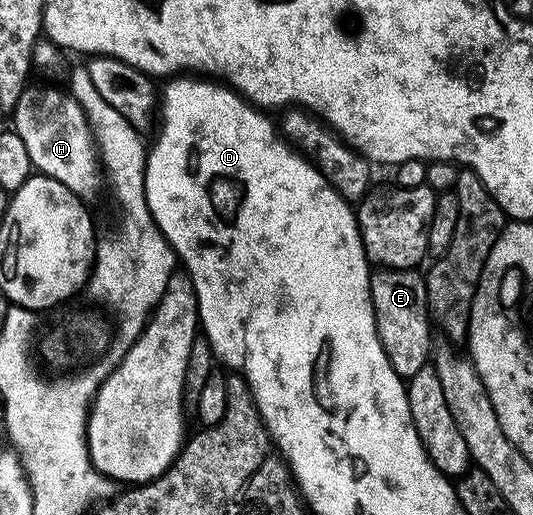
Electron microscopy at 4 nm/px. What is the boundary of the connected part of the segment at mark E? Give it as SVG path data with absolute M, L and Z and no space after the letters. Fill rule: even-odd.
M383 267L377 268L370 277L374 323L378 331L378 339L382 343L382 351L386 351L386 359L390 359L390 367L394 367L397 375L405 379L422 371L422 367L429 364L434 352L434 344L432 345L434 322L428 311L428 288L424 279L425 274L416 269L385 269Z

